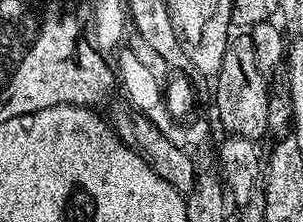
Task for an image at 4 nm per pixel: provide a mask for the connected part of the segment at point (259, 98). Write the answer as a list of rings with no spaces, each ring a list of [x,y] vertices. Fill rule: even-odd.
[[[245,35],[230,40],[225,48],[221,69],[217,72],[217,117],[226,130],[226,134],[243,139],[260,142],[269,128],[269,94],[271,85],[268,85],[266,74],[259,71],[259,63],[255,59],[255,47],[252,36]]]

